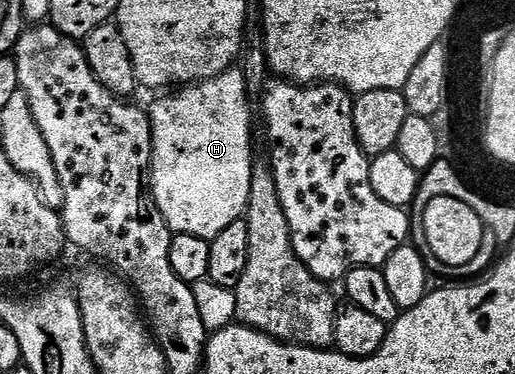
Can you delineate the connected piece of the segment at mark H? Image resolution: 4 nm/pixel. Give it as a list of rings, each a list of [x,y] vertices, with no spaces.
[[[235,65],[203,83],[183,86],[179,95],[166,93],[163,99],[148,107],[152,135],[148,190],[174,235],[211,240],[246,214],[256,158],[250,144],[250,99],[246,96],[246,75],[240,67]]]

